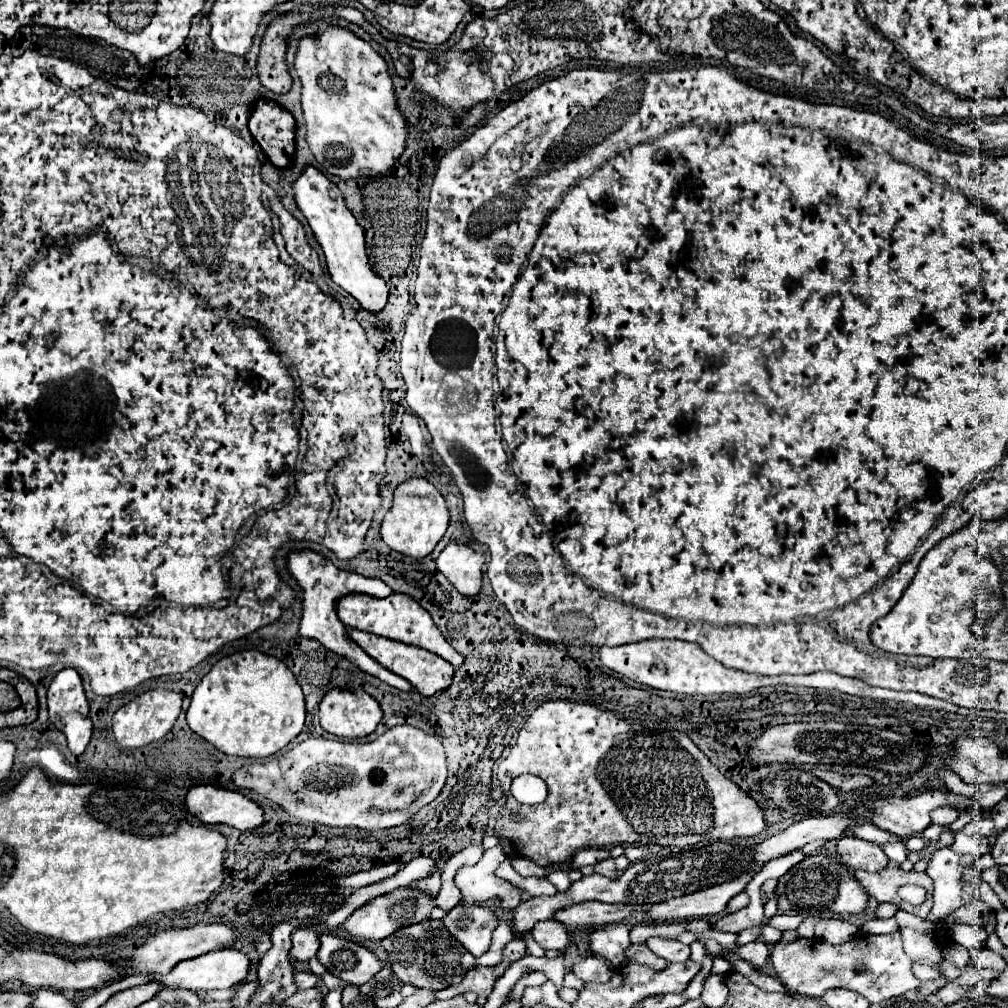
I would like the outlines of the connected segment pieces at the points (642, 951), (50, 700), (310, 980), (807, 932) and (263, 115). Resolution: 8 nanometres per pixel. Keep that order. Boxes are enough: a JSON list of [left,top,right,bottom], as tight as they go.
[[625,944,667,968],[47,668,93,756],[295,972,317,990],[797,916,815,939],[249,98,295,168]]

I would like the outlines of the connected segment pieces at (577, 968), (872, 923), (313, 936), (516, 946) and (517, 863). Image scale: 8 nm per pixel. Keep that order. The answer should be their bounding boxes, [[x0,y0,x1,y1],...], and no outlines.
[[571,956,613,982],[861,918,899,934],[289,928,319,960],[505,938,527,962],[511,856,547,876]]

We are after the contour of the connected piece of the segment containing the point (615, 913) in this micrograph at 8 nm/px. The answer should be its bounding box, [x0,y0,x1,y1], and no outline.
[555,902,639,928]

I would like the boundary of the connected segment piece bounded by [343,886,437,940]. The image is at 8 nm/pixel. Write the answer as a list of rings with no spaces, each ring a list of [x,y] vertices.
[[[405,886],[405,888],[397,888],[389,894],[383,894],[383,896],[377,896],[375,900],[367,902],[365,906],[357,908],[345,922],[343,922],[343,928],[353,934],[353,936],[359,936],[363,940],[383,940],[387,936],[391,936],[395,930],[403,928],[403,926],[409,926],[409,924],[415,924],[419,920],[427,920],[431,910],[435,908],[435,898],[421,892],[421,890],[413,890],[411,886]]]

